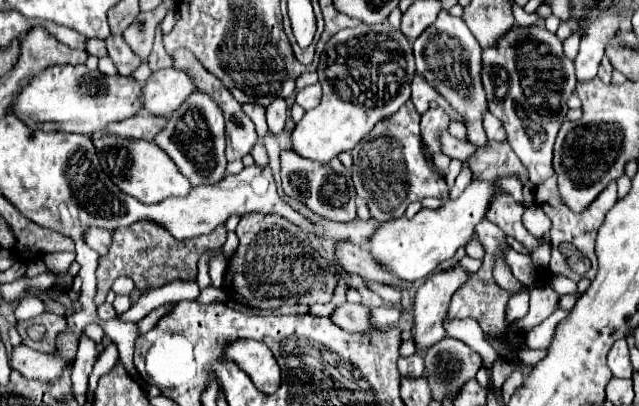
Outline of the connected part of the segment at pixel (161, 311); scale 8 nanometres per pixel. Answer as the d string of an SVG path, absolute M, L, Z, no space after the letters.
M168 302L166 306L162 306L162 308L156 308L154 312L150 312L142 322L138 322L138 326L140 326L140 334L144 334L146 330L150 330L150 328L154 328L154 324L166 314L166 312L170 312L172 310L172 306L174 306L176 302Z

